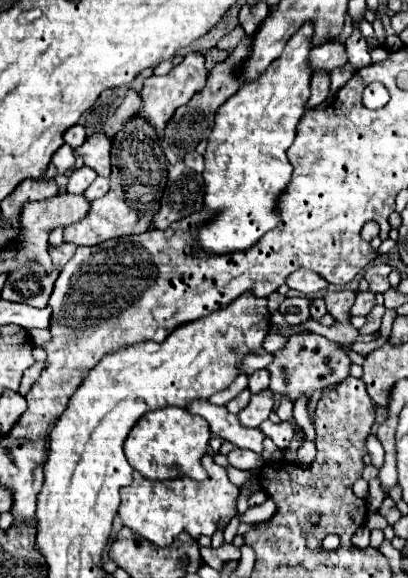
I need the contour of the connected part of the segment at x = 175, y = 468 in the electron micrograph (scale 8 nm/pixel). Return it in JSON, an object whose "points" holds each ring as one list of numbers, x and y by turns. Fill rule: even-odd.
{"points":[[162,407,140,417,124,443,124,453,128,463,148,479,172,479,182,473,190,479,202,481,206,471,202,469,200,459,206,455,208,439,210,427,200,415,194,415,184,407]]}

